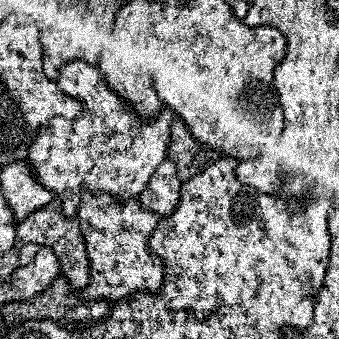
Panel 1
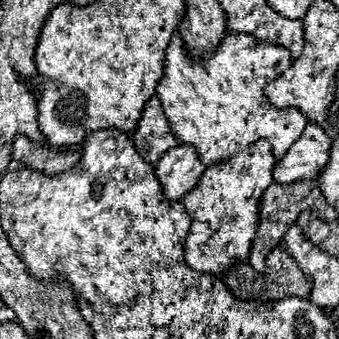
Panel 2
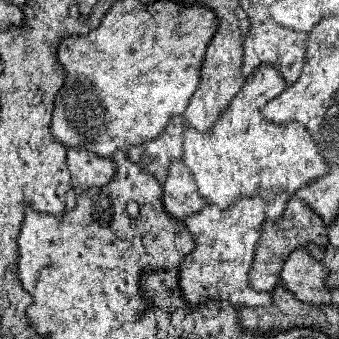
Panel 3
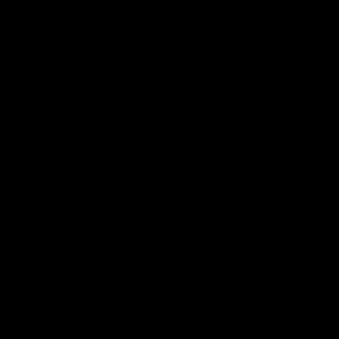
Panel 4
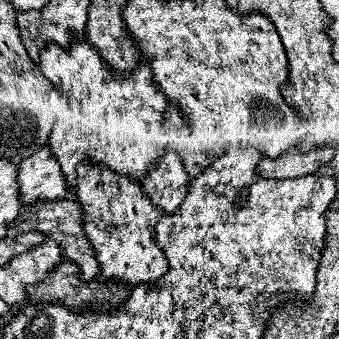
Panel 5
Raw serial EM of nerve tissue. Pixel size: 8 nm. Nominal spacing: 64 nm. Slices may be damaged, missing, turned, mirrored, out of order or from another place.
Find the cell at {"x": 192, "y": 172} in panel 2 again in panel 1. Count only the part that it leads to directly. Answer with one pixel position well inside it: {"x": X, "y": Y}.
{"x": 161, "y": 196}

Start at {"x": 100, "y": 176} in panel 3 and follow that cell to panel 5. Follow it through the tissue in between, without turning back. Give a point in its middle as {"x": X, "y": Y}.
{"x": 289, "y": 165}

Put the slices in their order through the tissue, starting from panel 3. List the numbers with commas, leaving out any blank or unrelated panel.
3, 1, 5, 2

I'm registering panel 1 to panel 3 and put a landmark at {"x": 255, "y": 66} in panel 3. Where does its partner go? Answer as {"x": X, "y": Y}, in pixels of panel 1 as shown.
{"x": 87, "y": 69}

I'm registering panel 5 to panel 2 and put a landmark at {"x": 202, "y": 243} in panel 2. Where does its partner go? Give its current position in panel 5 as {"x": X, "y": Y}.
{"x": 148, "y": 250}

